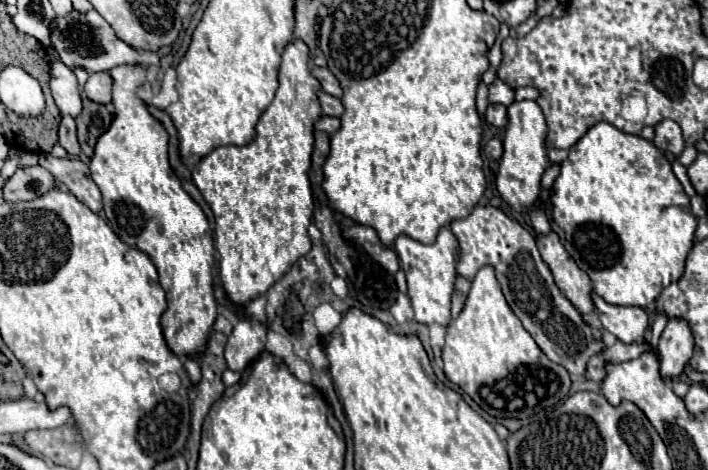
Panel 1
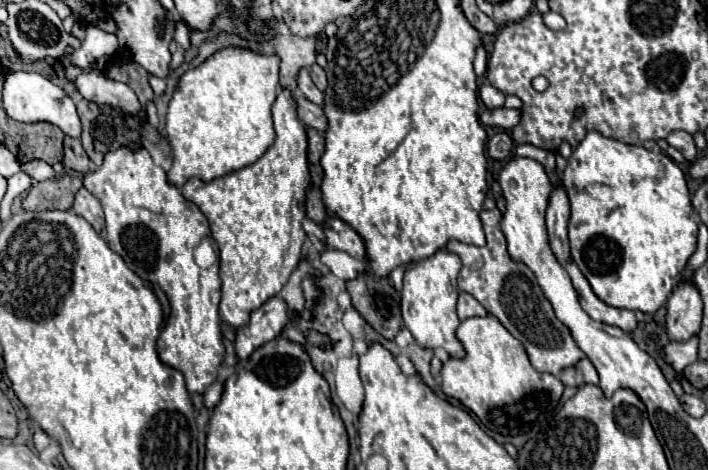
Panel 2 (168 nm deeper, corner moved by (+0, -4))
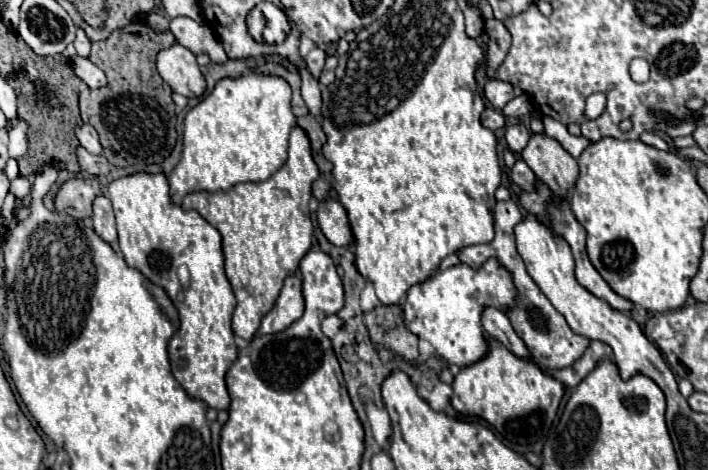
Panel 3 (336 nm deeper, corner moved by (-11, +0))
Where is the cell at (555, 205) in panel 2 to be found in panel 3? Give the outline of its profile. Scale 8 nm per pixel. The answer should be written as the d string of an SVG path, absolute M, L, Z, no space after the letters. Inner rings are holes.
M545 132L531 134L529 144L521 152L521 158L529 164L539 180L543 180L555 194L555 200L569 194L569 188L579 176L577 160Z

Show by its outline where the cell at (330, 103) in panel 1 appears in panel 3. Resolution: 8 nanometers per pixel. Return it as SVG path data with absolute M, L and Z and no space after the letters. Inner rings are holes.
M313 48L309 54L307 54L307 58L305 58L305 62L307 62L307 66L309 66L309 72L315 76L315 78L319 78L319 74L321 74L321 70L323 70L323 64L325 64L325 52L321 50L321 48Z

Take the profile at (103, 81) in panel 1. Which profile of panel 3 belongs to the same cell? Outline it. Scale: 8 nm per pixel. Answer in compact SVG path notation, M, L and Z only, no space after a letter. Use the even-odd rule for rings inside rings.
M81 56L71 58L71 68L89 88L103 88L107 84L103 70L97 68L89 58L81 58Z

